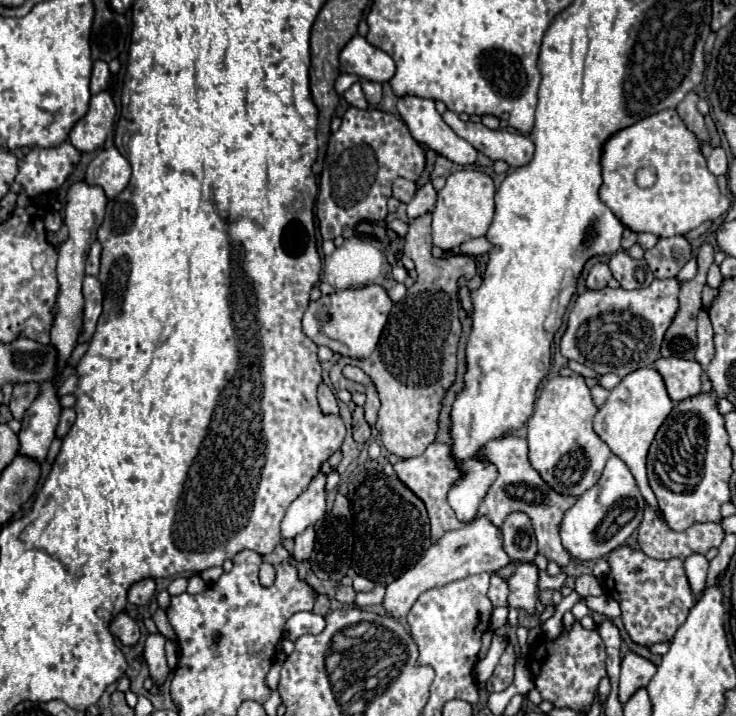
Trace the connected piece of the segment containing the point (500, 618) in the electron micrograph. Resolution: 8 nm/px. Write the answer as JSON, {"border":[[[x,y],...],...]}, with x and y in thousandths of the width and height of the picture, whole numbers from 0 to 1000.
{"border":[[[674,848],[668,856],[668,867],[666,867],[668,881],[688,873],[688,870],[690,870],[690,848]]]}

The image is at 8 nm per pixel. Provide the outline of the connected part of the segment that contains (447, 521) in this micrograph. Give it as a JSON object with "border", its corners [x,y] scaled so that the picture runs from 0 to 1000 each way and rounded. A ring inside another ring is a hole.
{"border":[[[587,619],[573,635],[560,638],[560,641],[546,641],[535,652],[538,652],[538,663],[543,666],[543,672],[549,672],[549,677],[554,677],[576,700],[576,705],[582,711],[584,733],[587,733],[587,756],[592,756],[592,750],[598,750],[598,744],[630,736],[630,730],[625,730],[620,725],[620,719],[614,716],[609,697],[606,697],[614,672],[620,672],[620,666],[625,666],[625,661],[620,661],[620,649],[614,649],[614,638],[609,638],[609,622]]]}

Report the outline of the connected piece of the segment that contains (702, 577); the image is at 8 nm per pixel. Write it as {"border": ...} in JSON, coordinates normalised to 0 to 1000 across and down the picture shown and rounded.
{"border":[[[938,775],[929,781],[929,795],[932,795],[932,806],[938,814],[938,823],[943,831],[957,825],[959,817],[959,800],[962,800],[962,781],[957,775]]]}

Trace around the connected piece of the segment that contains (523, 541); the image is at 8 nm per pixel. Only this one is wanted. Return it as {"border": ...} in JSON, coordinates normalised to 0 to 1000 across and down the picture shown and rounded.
{"border":[[[693,716],[682,733],[682,747],[685,747],[685,770],[690,772],[696,786],[677,795],[674,803],[688,811],[693,803],[698,803],[704,789],[723,786],[731,770],[723,730],[717,728],[717,722],[712,722],[712,716]]]}

